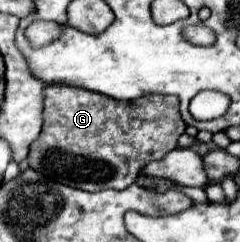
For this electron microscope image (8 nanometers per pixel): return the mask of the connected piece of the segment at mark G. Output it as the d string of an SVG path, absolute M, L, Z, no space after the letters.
M65 85L47 87L43 95L43 131L31 145L29 167L49 179L55 179L57 183L85 191L129 187L135 183L141 167L145 167L149 161L159 161L173 151L179 135L183 135L187 129L179 113L179 99L173 95L147 95L135 101L117 101Z

